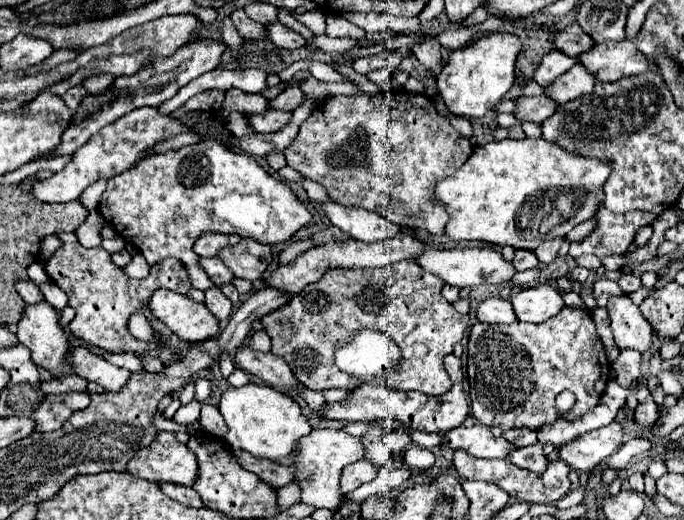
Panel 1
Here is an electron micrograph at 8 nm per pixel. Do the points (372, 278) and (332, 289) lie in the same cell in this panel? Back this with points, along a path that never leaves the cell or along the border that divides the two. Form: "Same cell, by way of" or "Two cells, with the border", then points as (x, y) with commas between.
Same cell, by way of (353, 288)

